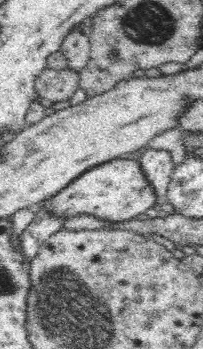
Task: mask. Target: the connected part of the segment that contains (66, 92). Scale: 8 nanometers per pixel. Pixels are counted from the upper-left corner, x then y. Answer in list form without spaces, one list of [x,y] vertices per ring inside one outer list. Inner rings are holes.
[[[47,68],[36,78],[36,95],[54,103],[69,101],[73,92],[81,89],[80,76],[70,69],[55,71]]]

